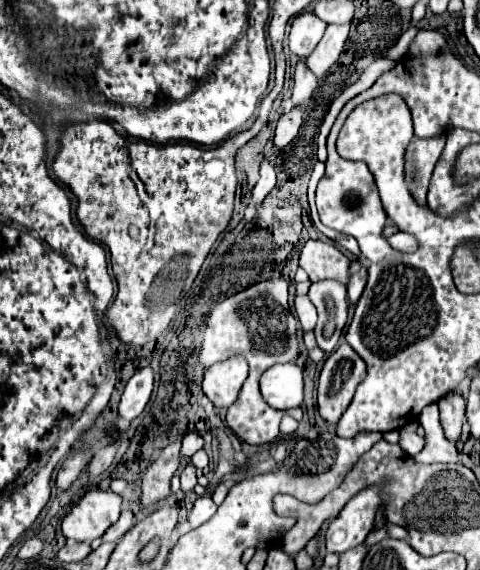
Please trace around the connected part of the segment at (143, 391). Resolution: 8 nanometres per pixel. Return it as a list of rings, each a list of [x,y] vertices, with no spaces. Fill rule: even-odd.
[[[143,367],[127,381],[119,403],[119,415],[125,421],[133,421],[145,409],[151,391],[153,391],[153,371],[151,367]]]

